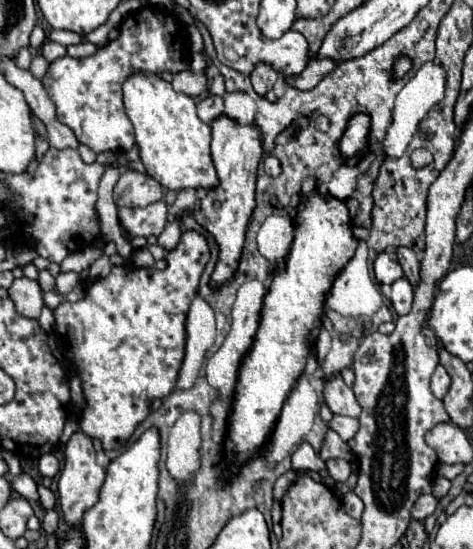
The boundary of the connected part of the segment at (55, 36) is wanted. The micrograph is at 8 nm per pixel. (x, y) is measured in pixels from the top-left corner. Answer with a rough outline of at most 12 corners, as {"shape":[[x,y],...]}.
{"shape":[[50,31],[50,39],[60,45],[86,43],[86,37],[74,31]]}

